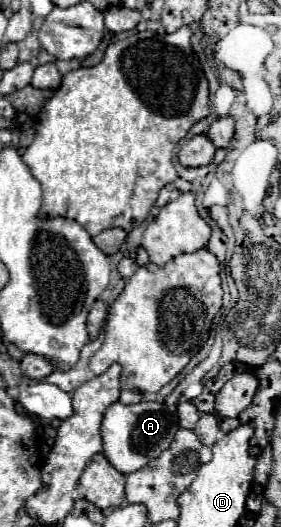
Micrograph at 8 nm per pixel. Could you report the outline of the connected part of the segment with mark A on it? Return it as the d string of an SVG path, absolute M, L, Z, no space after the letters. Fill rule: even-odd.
M117 401L105 411L101 423L103 455L115 469L129 475L145 467L151 459L159 457L159 453L167 449L167 445L171 445L177 431L179 431L179 419L175 413L169 413L165 403L141 401L137 405L123 405L121 401Z

